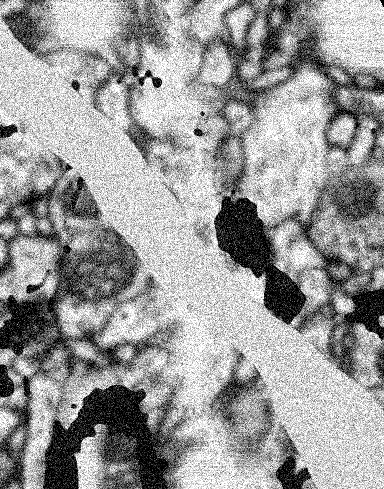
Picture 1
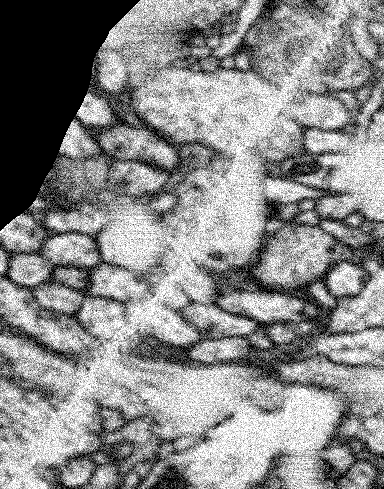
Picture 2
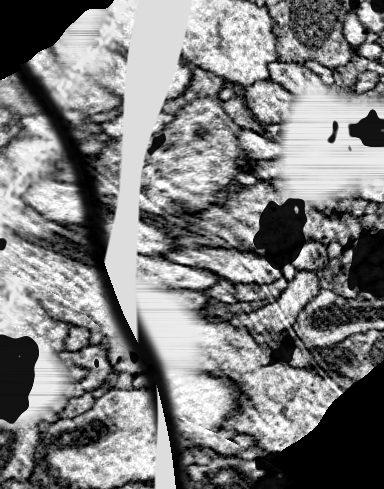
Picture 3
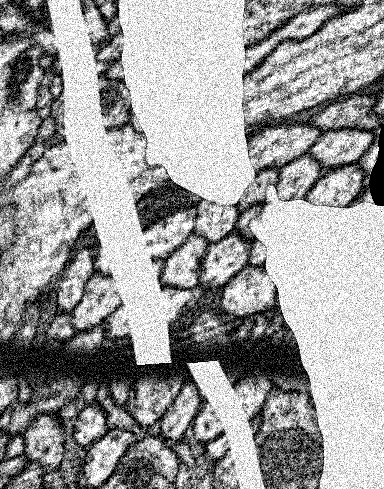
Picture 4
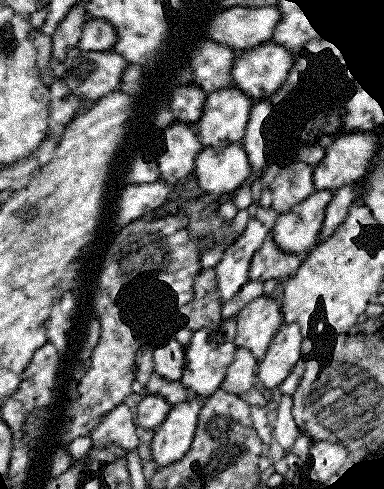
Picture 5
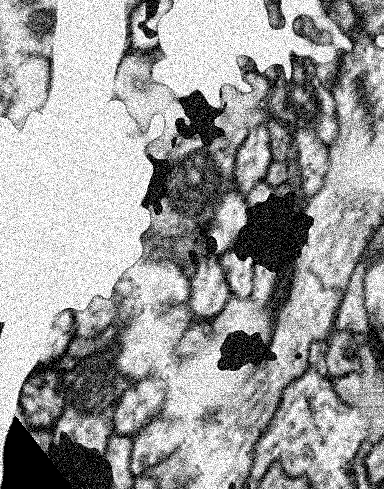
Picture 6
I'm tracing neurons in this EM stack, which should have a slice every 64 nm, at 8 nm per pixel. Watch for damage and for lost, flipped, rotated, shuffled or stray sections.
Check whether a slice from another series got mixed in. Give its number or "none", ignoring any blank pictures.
1

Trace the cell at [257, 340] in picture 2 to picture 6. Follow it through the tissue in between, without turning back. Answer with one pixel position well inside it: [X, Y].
[276, 175]

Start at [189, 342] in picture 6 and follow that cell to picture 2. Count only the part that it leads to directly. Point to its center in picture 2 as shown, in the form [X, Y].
[73, 276]

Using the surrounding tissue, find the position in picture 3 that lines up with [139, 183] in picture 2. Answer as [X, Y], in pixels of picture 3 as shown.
[87, 97]

